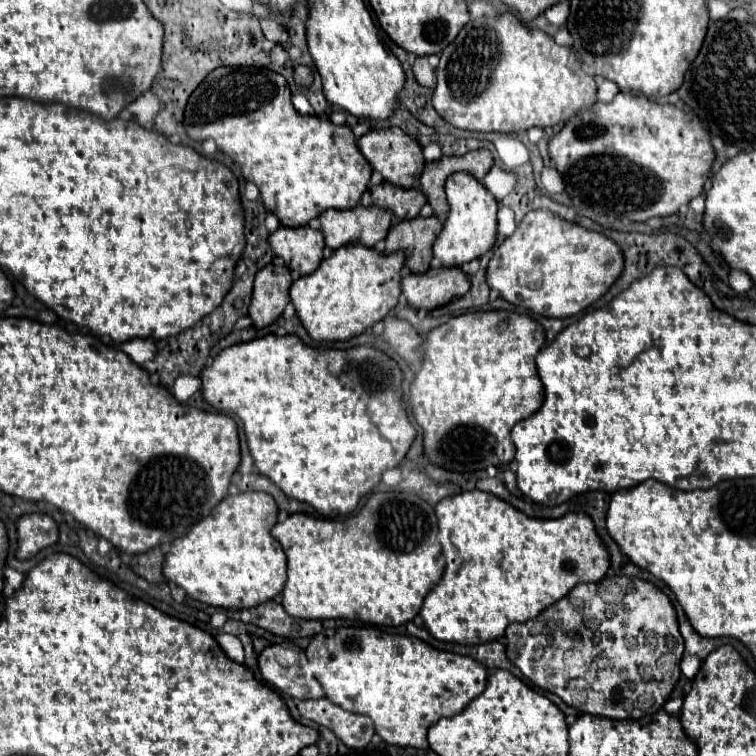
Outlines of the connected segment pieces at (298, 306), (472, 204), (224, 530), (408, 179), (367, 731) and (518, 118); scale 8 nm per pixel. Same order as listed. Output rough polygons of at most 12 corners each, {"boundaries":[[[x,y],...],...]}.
{"boundaries":[[[345,245],[293,281],[313,341],[347,341],[397,305],[403,253]],[[469,173],[445,183],[449,213],[433,245],[443,267],[487,253],[497,201]],[[269,493],[227,495],[171,543],[163,577],[205,605],[279,595]],[[401,129],[369,131],[357,141],[371,169],[411,189],[425,161]],[[325,697],[297,701],[301,717],[331,729],[351,749],[375,735],[369,717]],[[511,13],[443,49],[433,107],[465,131],[553,127],[597,101]]]}

